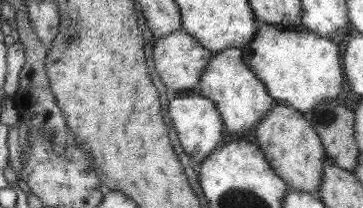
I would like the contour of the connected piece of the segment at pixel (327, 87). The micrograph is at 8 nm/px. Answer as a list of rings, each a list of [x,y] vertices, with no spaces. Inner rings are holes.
[[[258,23],[253,40],[241,48],[241,54],[249,69],[265,83],[265,89],[273,100],[297,110],[303,116],[305,116],[304,112],[314,110],[315,106],[323,102],[336,101],[336,96],[342,92],[343,66],[340,66],[338,46],[334,42],[326,40],[325,35],[314,34],[313,31],[306,30],[301,26],[286,29],[273,24]]]

